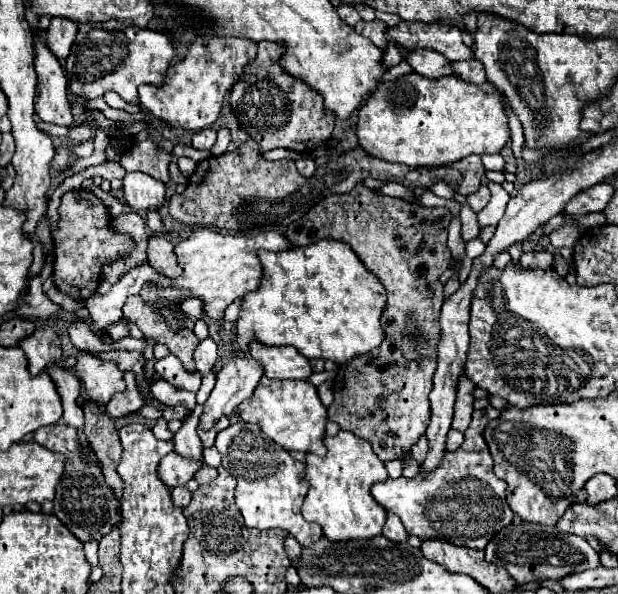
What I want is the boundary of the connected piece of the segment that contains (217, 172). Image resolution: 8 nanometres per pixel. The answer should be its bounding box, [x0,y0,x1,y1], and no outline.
[170,140,486,232]

